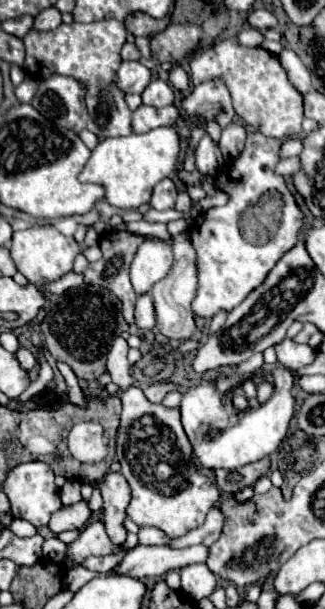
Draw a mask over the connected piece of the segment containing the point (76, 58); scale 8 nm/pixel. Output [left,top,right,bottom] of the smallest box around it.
[23,19,133,141]

